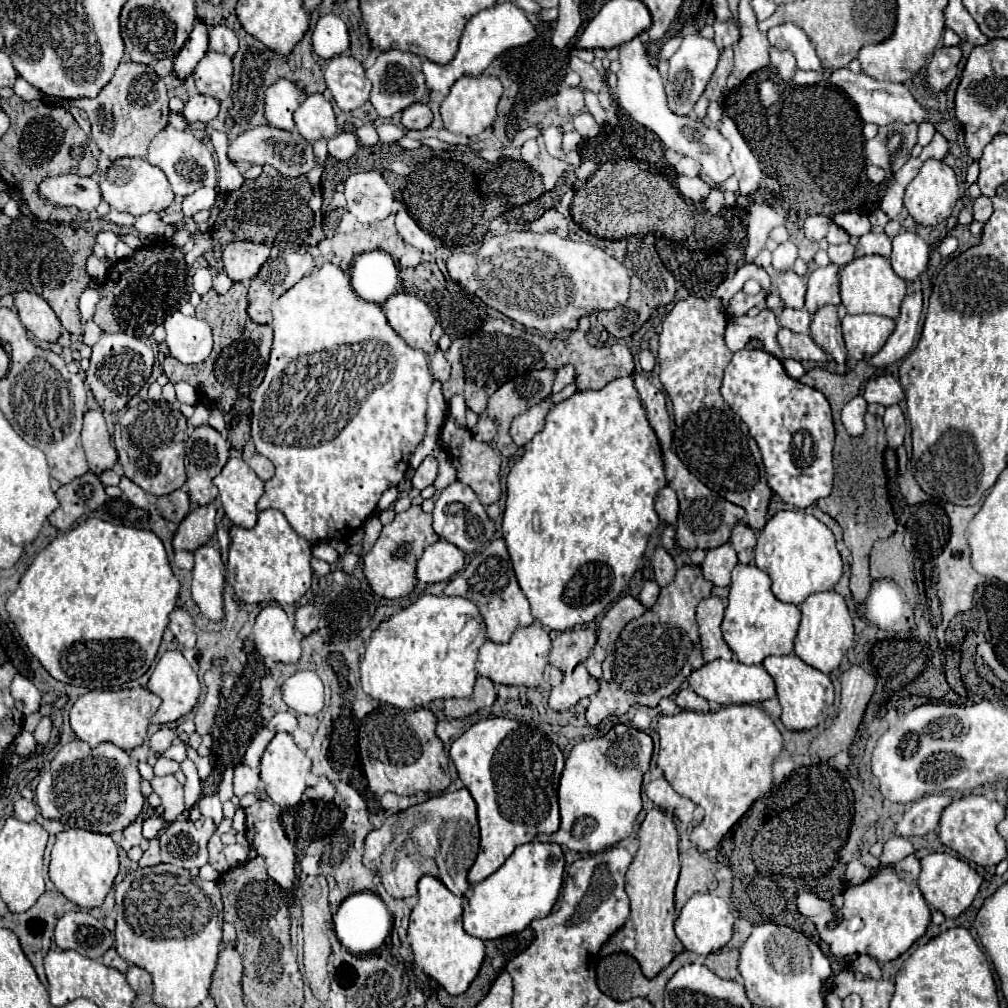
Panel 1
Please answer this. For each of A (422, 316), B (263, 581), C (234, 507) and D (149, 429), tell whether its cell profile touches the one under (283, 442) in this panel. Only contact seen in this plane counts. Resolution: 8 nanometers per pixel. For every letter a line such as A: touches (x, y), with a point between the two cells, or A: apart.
A: touches (398, 334)
B: touches (288, 523)
C: touches (260, 497)
D: apart

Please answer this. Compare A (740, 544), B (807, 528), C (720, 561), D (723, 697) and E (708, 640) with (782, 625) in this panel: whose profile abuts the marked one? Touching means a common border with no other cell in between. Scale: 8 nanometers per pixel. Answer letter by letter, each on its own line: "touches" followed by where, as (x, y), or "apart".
A: touches (746, 563)
B: touches (771, 586)
C: touches (731, 574)
D: touches (747, 664)
E: touches (722, 633)

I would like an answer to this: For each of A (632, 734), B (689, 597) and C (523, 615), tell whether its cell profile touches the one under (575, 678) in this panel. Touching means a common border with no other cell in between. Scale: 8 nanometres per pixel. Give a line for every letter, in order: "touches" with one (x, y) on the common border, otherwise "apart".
A: apart
B: touches (596, 691)
C: apart

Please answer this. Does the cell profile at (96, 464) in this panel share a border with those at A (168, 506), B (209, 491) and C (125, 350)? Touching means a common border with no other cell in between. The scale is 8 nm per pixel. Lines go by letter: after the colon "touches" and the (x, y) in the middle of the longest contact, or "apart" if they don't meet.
A: apart
B: apart
C: touches (102, 411)

